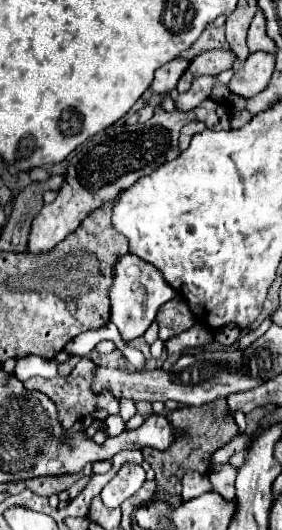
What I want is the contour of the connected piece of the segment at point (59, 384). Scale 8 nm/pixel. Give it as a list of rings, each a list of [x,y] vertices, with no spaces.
[[[81,359],[71,375],[67,377],[31,377],[23,385],[29,391],[43,391],[47,397],[53,399],[59,411],[59,421],[63,429],[69,429],[75,421],[83,419],[97,407],[105,407],[109,401],[109,395],[93,395],[89,391],[91,383],[91,371],[95,365],[89,359]]]

